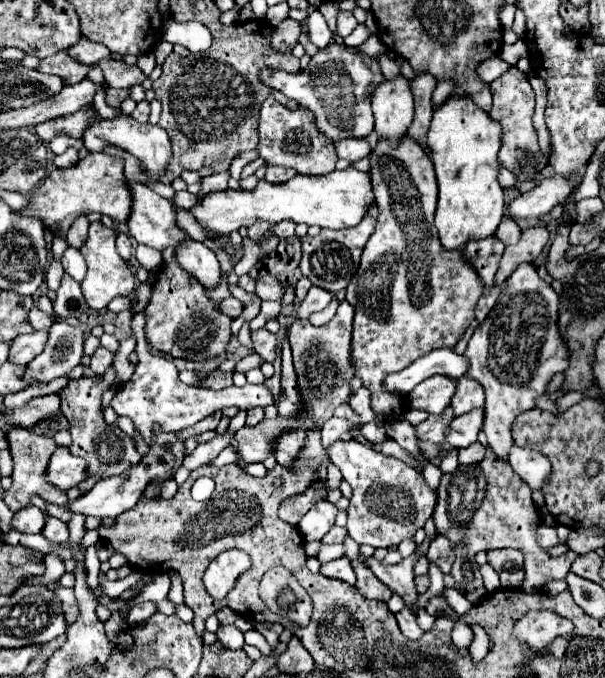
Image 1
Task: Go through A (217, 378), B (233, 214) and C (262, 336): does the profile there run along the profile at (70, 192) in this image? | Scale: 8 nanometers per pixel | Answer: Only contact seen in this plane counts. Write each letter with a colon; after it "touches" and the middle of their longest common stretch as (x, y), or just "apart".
A: apart
B: apart
C: apart

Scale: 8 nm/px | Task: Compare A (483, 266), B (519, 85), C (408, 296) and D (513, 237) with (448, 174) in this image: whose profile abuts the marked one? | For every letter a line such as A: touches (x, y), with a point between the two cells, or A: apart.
A: touches (477, 239)
B: touches (501, 136)
C: touches (436, 202)
D: touches (498, 224)

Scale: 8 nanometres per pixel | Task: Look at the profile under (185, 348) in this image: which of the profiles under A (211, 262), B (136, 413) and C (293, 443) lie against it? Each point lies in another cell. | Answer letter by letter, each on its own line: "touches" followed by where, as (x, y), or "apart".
A: touches (186, 270)
B: touches (144, 332)
C: apart

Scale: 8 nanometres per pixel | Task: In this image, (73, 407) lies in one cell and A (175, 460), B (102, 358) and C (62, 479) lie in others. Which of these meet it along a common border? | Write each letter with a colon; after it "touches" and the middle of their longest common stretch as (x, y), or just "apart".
A: touches (123, 469)
B: touches (105, 372)
C: touches (81, 458)

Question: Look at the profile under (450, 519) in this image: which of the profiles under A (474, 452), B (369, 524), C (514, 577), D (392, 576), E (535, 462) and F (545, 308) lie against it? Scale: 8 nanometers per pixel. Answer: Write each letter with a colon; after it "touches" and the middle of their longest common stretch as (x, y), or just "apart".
A: touches (479, 461)
B: touches (436, 503)
C: touches (522, 559)
D: apart
E: touches (519, 476)
F: touches (496, 454)

